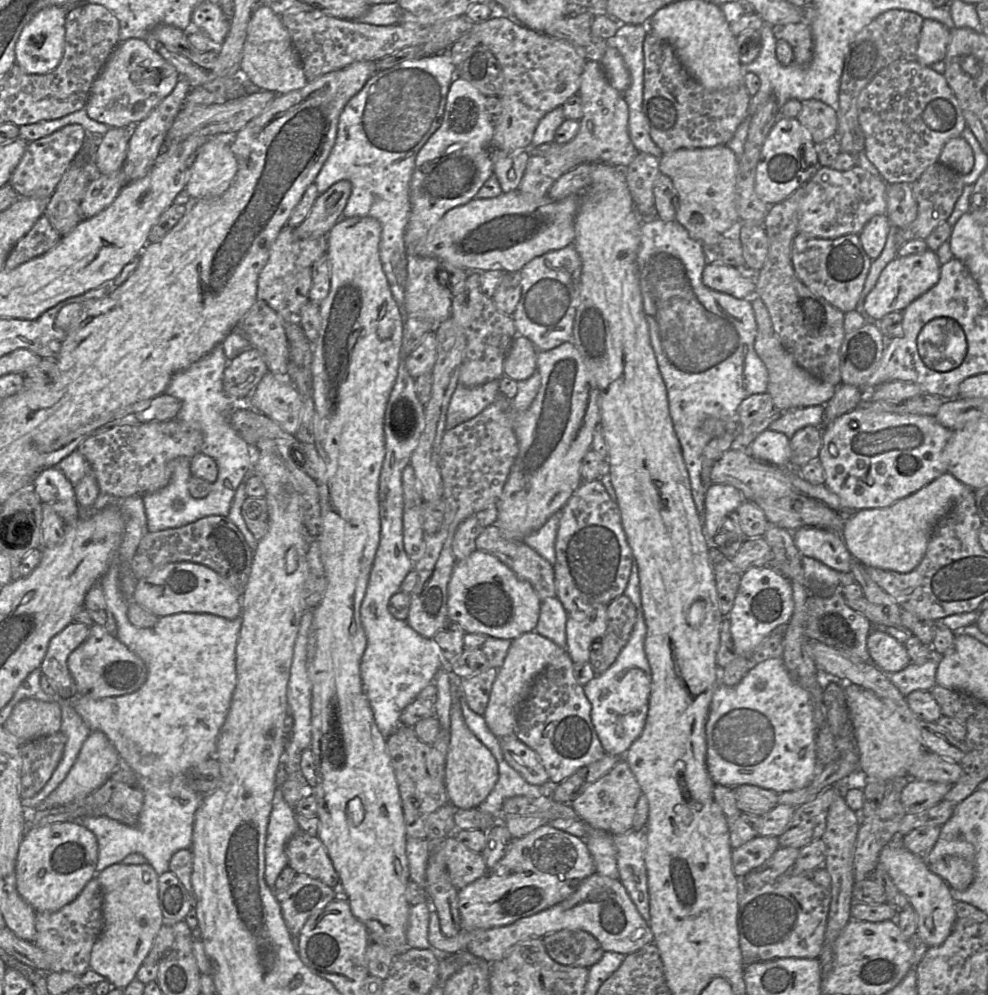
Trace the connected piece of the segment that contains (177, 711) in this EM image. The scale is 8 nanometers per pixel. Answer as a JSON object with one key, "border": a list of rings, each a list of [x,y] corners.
{"border":[[[100,491],[92,510],[98,512],[107,507],[116,508],[124,515],[125,527],[120,544],[100,582],[107,606],[117,623],[116,637],[144,661],[148,675],[144,684],[129,694],[102,699],[77,695],[73,699],[62,700],[69,701],[91,731],[100,731],[107,736],[120,759],[135,773],[136,786],[143,793],[143,805],[135,827],[105,816],[88,816],[79,822],[97,839],[96,874],[113,864],[120,864],[129,854],[138,853],[161,875],[169,871],[169,862],[175,852],[192,847],[195,814],[205,795],[192,789],[188,772],[195,765],[214,757],[216,753],[219,733],[229,712],[237,684],[236,646],[242,620],[241,615],[235,619],[226,619],[210,613],[180,612],[159,617],[152,628],[139,628],[131,624],[127,616],[130,600],[127,600],[122,592],[120,577],[123,569],[130,569],[131,560],[141,539],[149,532],[147,517],[141,495],[115,497]]]}

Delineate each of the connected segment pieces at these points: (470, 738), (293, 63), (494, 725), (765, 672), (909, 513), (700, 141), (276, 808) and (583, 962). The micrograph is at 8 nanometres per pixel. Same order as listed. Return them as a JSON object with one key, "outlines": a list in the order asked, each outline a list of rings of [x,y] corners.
{"outlines":[[[[453,672],[450,690],[453,702],[450,708],[450,742],[446,754],[445,786],[451,803],[457,809],[477,808],[486,800],[498,781],[498,765],[491,752],[467,728],[461,711],[461,680]]],[[[259,4],[253,11],[247,28],[240,64],[241,76],[262,91],[286,94],[307,84],[301,59],[279,14],[269,6]]],[[[534,631],[512,640],[502,666],[497,669],[489,702],[483,715],[489,730],[498,739],[514,736],[519,710],[529,696],[534,680],[548,664],[565,651],[566,649]]],[[[782,658],[754,665],[735,686],[718,685],[710,703],[705,736],[707,770],[715,784],[731,788],[754,785],[781,794],[808,786],[819,770],[812,700],[810,694],[793,681]]],[[[945,473],[917,492],[885,508],[862,509],[845,516],[842,538],[851,556],[865,567],[909,573],[923,559],[935,524],[965,493],[966,487]]],[[[649,29],[643,56],[642,111],[649,134],[662,152],[726,145],[748,114],[751,96],[745,84],[720,90],[705,88],[686,71],[673,48]]],[[[277,787],[273,797],[264,848],[264,877],[267,885],[272,889],[274,889],[277,877],[288,865],[286,845],[300,830],[294,818],[295,813],[293,807],[285,801],[281,788]]],[[[560,930],[542,938],[545,950],[556,963],[589,969],[604,955],[598,940],[582,930]]]]}

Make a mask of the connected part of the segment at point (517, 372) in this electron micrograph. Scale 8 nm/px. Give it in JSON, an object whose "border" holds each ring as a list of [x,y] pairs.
{"border":[[[517,334],[504,360],[504,375],[516,382],[531,377],[538,369],[537,352],[528,338]]]}

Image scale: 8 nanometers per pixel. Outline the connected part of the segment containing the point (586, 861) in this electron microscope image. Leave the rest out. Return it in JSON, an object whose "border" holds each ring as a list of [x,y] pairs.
{"border":[[[543,825],[522,838],[513,839],[504,857],[483,876],[458,890],[460,931],[454,937],[446,937],[440,928],[437,912],[431,909],[428,940],[432,947],[447,953],[466,951],[474,931],[506,926],[515,921],[532,916],[565,900],[575,892],[583,880],[596,873],[594,860],[584,839],[558,830],[551,825]]]}

